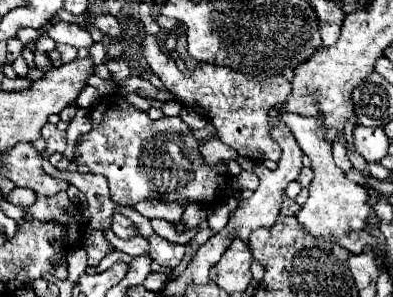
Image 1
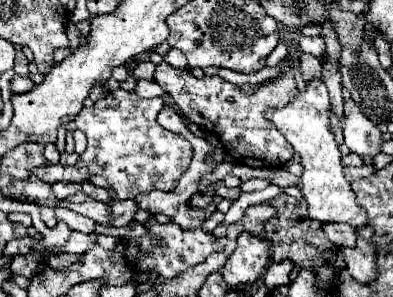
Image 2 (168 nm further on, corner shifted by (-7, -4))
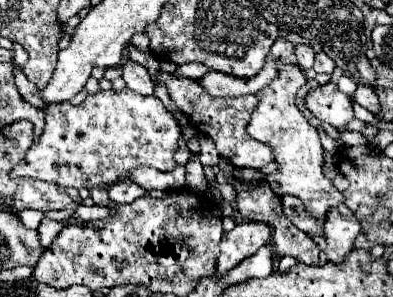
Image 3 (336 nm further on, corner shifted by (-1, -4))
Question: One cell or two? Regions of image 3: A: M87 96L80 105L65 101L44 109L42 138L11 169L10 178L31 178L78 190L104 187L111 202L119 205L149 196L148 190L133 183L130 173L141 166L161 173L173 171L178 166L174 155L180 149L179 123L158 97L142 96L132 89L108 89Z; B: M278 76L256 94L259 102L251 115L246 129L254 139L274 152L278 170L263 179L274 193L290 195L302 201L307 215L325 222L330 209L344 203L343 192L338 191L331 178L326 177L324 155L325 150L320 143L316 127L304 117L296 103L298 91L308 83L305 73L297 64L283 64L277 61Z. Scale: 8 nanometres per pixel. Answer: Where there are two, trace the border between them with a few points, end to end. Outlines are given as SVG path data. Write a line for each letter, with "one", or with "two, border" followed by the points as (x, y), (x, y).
A: two, border (131, 181), (116, 182), (107, 190)
B: one

